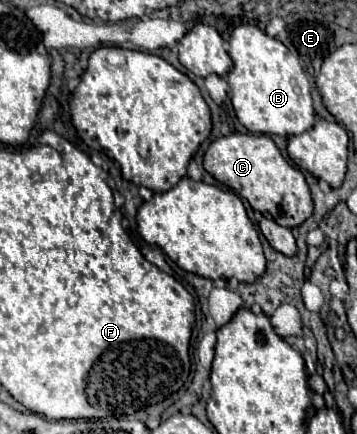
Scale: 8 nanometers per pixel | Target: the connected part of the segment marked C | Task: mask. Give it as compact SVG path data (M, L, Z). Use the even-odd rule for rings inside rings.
M231 133L219 137L205 151L203 165L209 175L245 199L255 211L287 229L299 227L313 215L313 201L303 173L281 155L269 135Z

